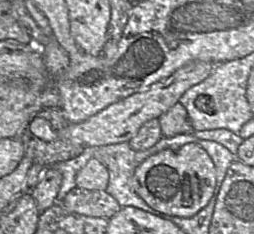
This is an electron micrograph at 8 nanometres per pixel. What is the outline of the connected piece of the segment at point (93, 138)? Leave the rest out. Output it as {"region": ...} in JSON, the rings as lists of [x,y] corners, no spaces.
{"region":[[[189,62],[176,70],[171,76],[153,84],[147,90],[135,93],[113,103],[81,123],[67,123],[61,128],[55,128],[52,126],[51,121],[47,121],[45,118],[39,118],[30,124],[30,119],[27,119],[28,123],[26,126],[30,126],[29,131],[44,141],[69,139],[85,147],[129,142],[129,140],[137,134],[143,124],[152,119],[158,119],[167,110],[177,104],[182,95],[189,88],[206,79],[214,67],[215,65],[210,62]]]}

